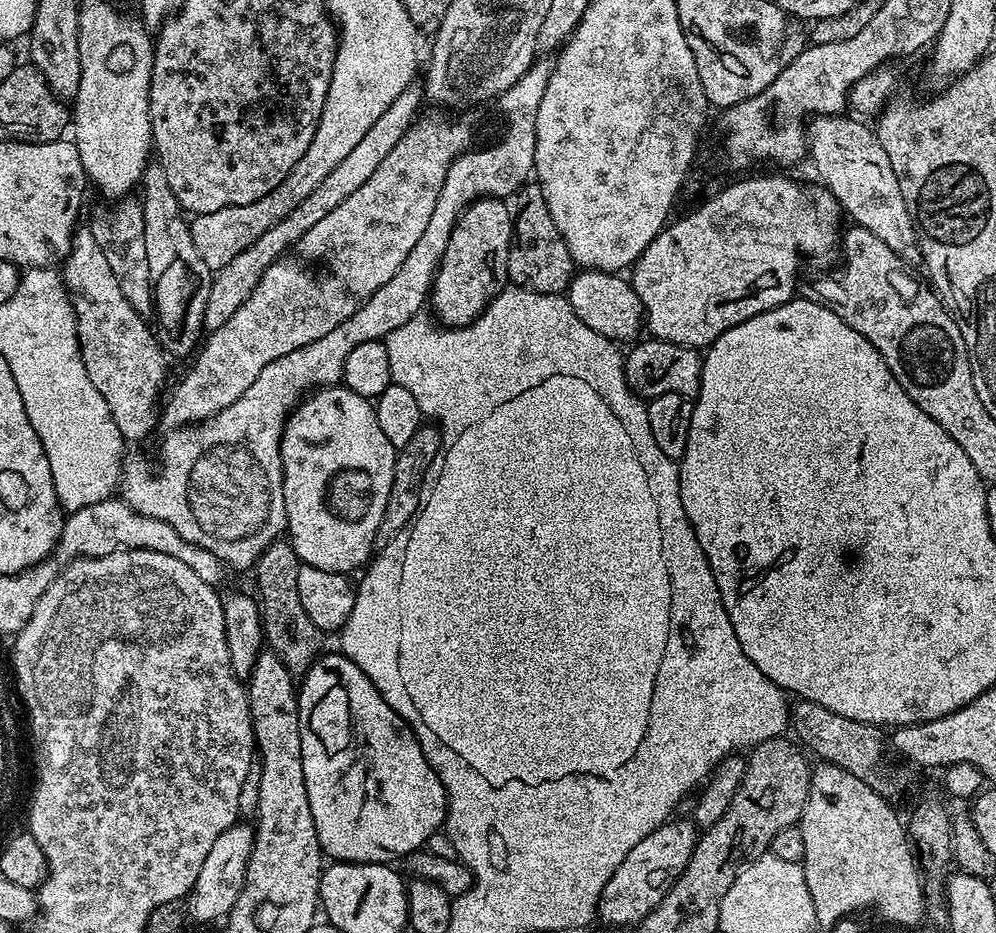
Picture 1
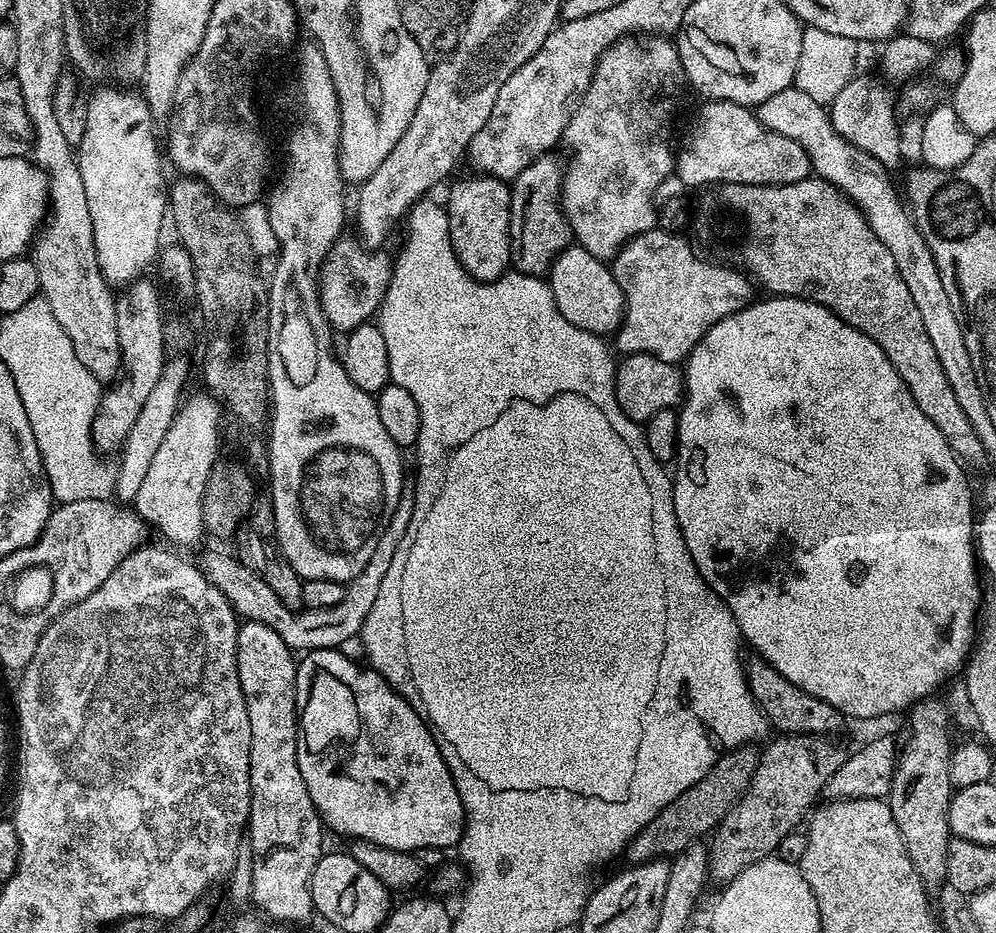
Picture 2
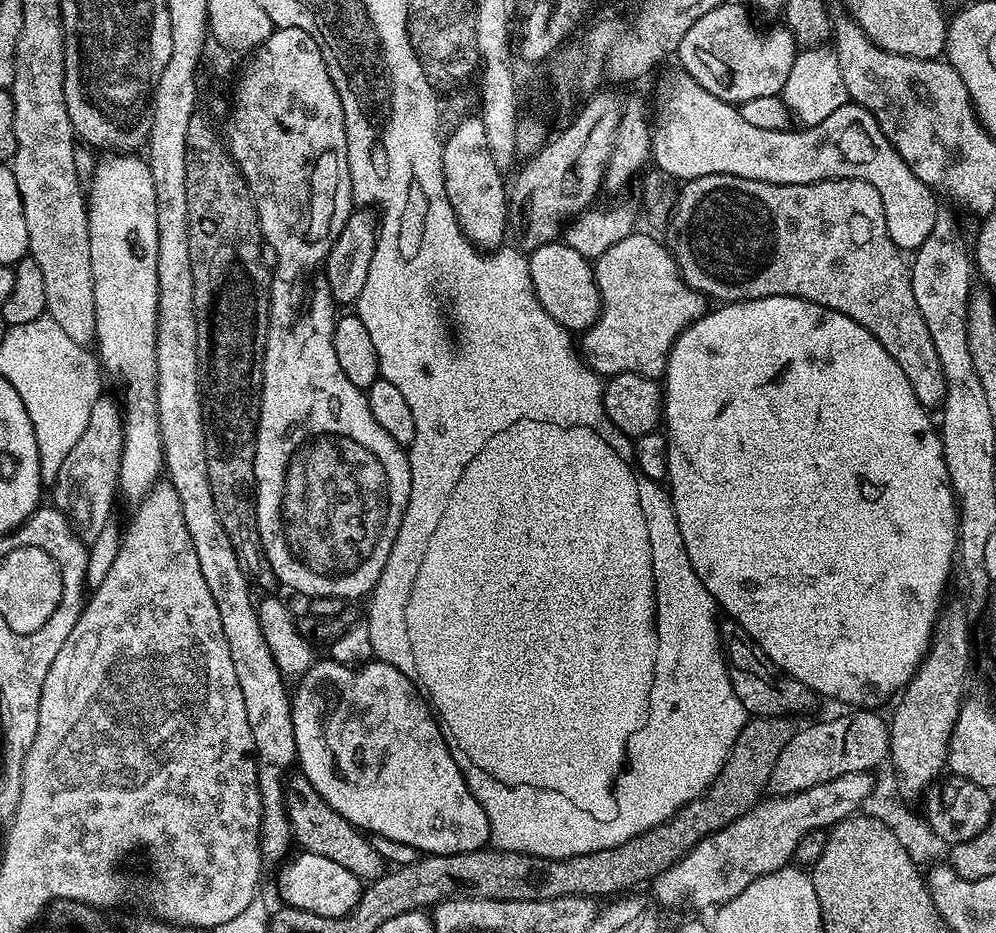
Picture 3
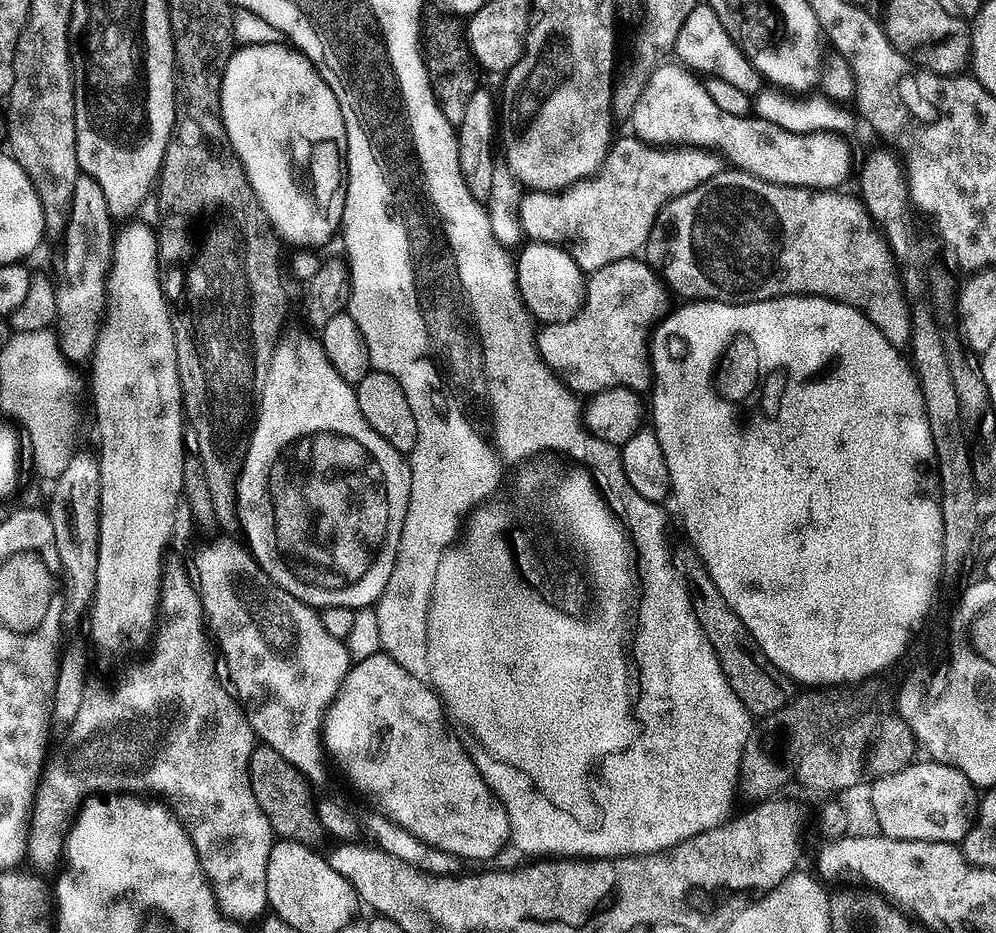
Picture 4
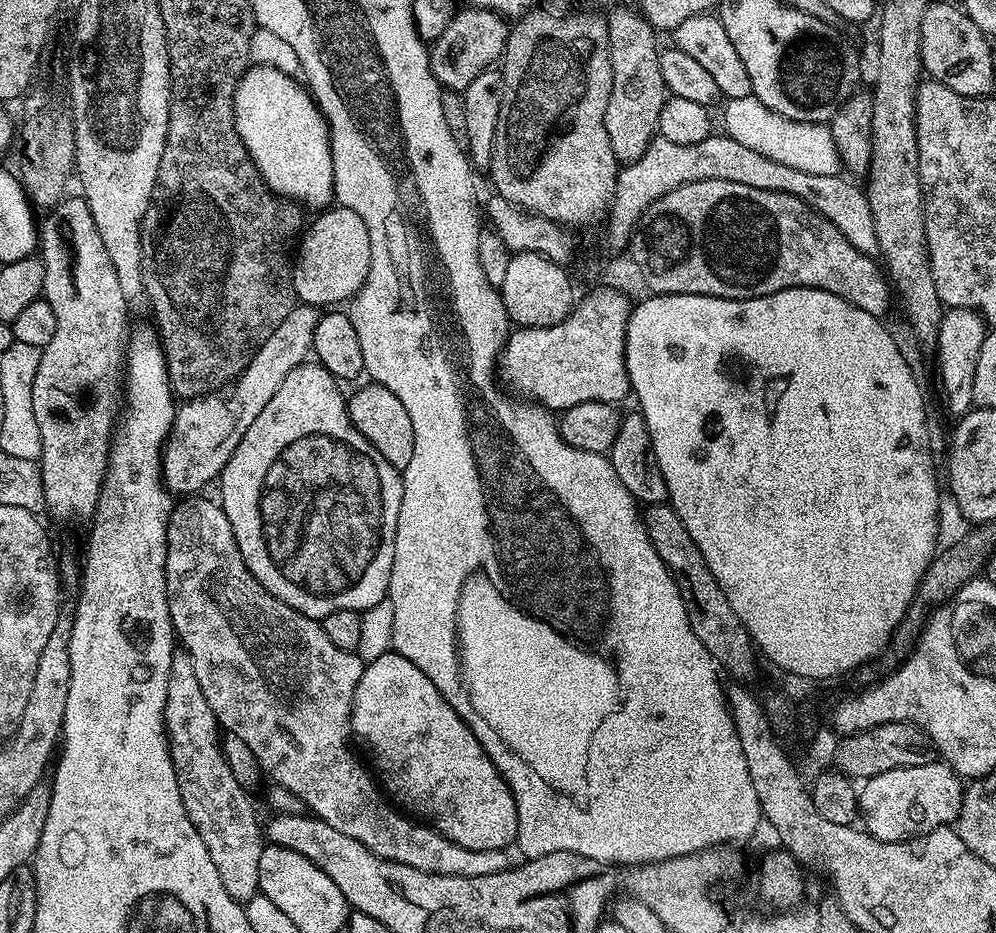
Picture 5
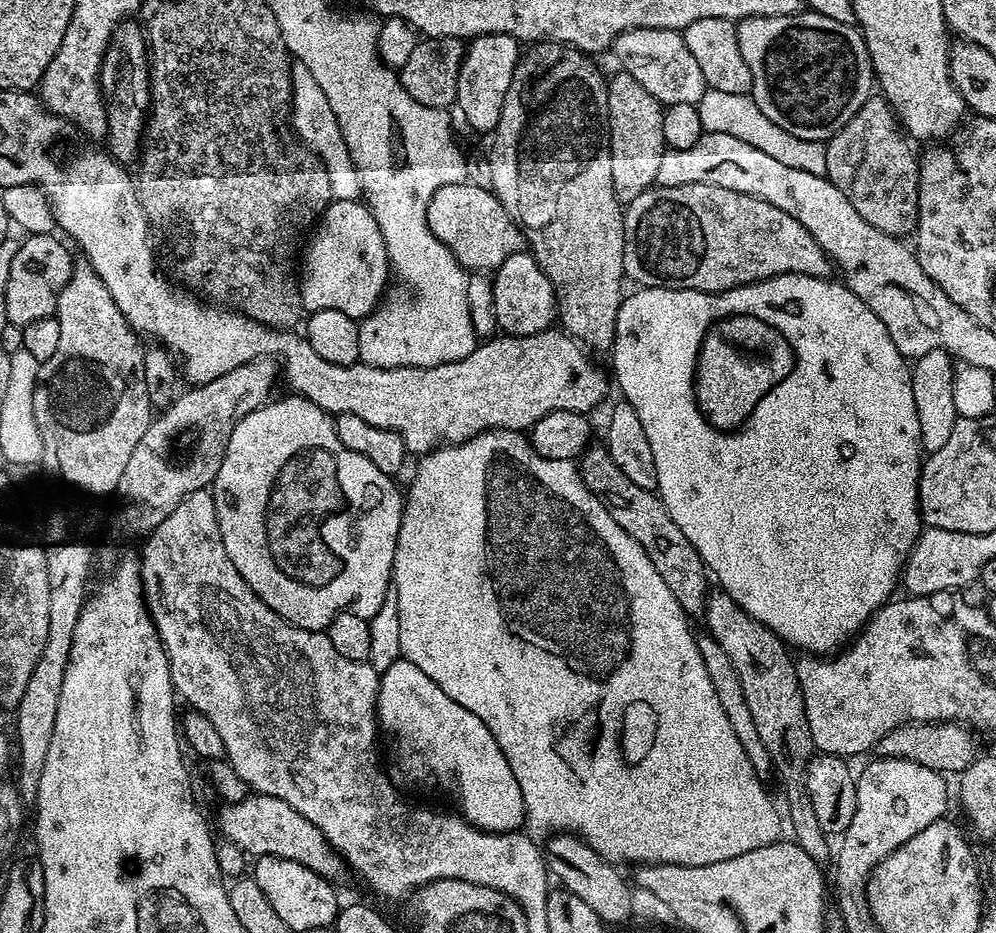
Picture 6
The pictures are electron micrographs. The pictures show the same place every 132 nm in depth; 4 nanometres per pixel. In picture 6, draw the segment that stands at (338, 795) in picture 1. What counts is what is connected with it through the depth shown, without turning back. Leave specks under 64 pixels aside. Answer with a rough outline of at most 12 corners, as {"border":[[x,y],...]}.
{"border":[[399,658],[379,673],[395,775],[453,788],[483,832],[525,823],[494,734]]}

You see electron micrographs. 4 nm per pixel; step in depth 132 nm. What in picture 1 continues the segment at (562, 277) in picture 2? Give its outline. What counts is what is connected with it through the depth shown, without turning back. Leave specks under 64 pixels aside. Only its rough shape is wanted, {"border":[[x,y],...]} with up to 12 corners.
{"border":[[580,270],[572,313],[610,341],[635,341],[646,324],[627,279]]}

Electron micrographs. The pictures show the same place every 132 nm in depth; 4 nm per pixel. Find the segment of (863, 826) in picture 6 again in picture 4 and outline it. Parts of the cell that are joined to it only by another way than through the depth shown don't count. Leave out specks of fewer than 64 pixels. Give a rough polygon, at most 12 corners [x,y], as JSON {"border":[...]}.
{"border":[[913,762],[871,781],[880,832],[959,845],[978,789]]}

